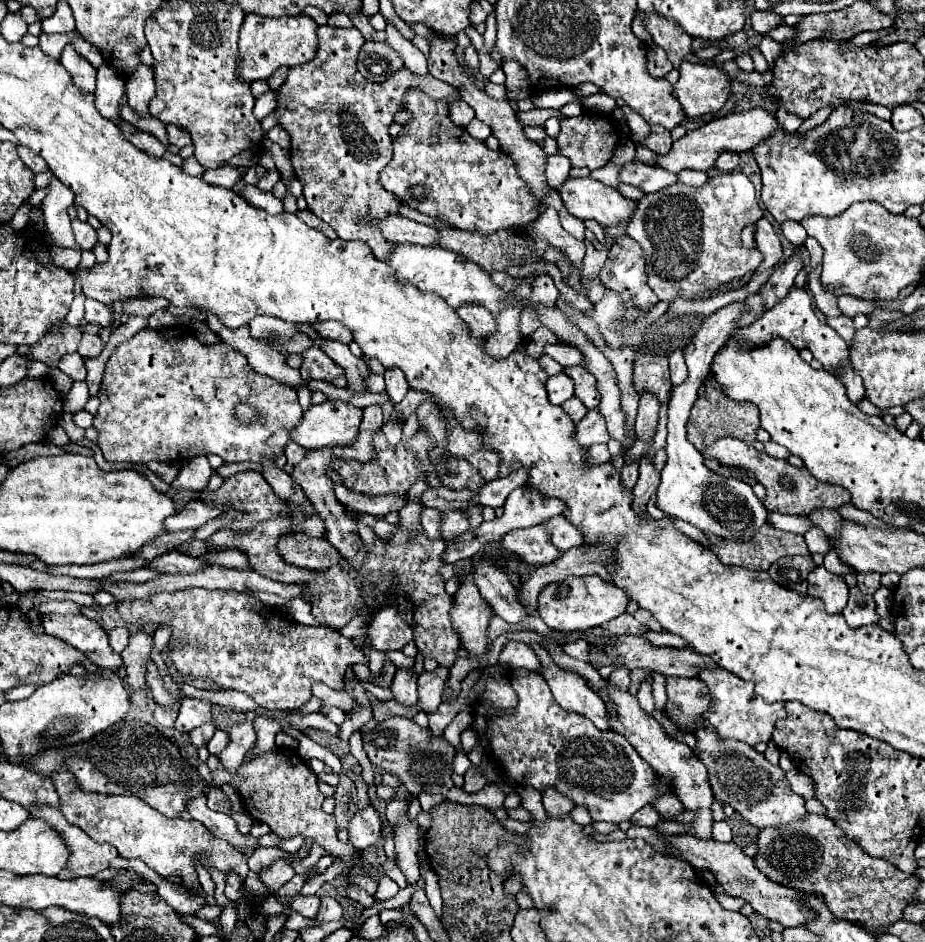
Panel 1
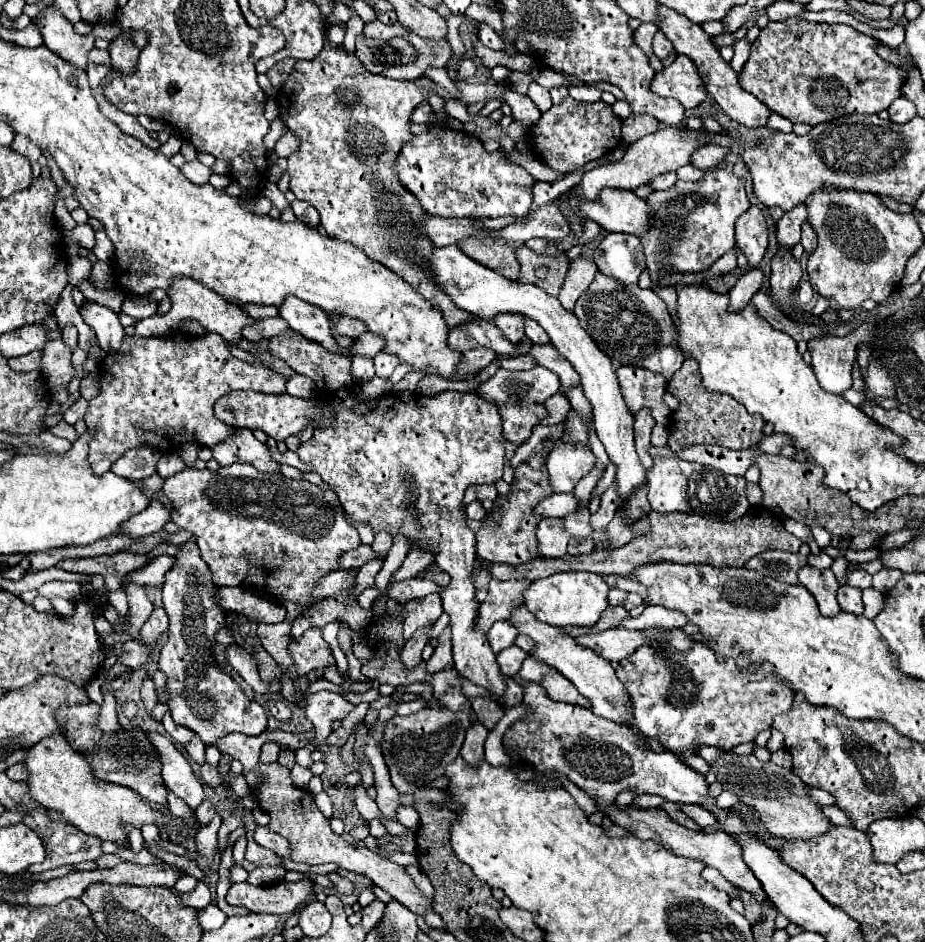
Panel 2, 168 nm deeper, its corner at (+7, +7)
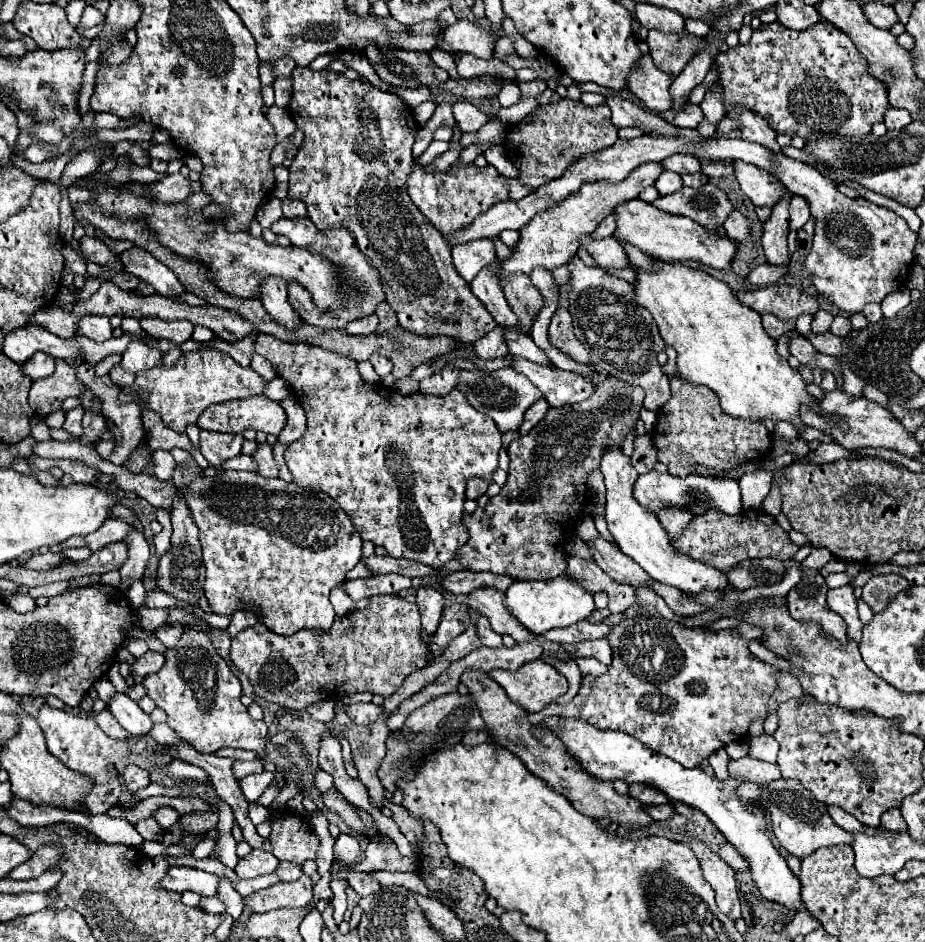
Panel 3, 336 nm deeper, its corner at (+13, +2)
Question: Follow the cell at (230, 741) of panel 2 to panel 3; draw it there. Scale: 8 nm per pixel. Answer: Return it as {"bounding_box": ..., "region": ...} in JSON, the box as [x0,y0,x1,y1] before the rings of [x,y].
{"bounding_box":[218,878,244,920],"region":[[[220,878],[218,896],[220,896],[220,900],[224,900],[224,904],[226,904],[226,914],[230,914],[234,920],[238,920],[238,916],[240,916],[242,910],[244,910],[244,902],[242,902],[244,898],[232,888],[230,880]]]}

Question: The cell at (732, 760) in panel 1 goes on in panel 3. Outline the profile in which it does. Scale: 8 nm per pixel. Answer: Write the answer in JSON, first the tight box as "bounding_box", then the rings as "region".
{"bounding_box":[756,778,852,858],"region":[[[780,778],[776,782],[764,784],[764,792],[756,804],[772,814],[772,830],[774,830],[778,842],[792,856],[806,858],[822,846],[838,846],[838,844],[852,846],[852,834],[848,834],[846,830],[836,826],[826,810],[826,804],[812,798],[812,792],[808,792],[804,786],[800,786],[800,782]]]}

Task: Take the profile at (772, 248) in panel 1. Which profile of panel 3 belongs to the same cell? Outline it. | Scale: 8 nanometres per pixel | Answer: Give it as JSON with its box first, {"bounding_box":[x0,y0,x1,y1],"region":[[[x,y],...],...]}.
{"bounding_box":[724,210,748,244],"region":[[[732,210],[730,212],[730,216],[726,218],[726,222],[724,222],[724,230],[726,230],[726,236],[728,238],[732,238],[734,242],[738,242],[738,244],[742,244],[744,240],[746,240],[746,236],[748,236],[748,220],[742,216],[742,212],[738,212],[738,210]]]}

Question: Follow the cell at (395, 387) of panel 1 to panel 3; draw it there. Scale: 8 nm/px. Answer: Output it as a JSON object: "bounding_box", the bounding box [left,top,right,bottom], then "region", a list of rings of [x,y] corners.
{"bounding_box":[370,354,392,376],"region":[[[372,354],[372,358],[370,358],[370,362],[372,362],[372,366],[374,366],[374,370],[378,372],[378,376],[388,376],[390,372],[392,372],[392,362],[388,360],[388,358],[384,358],[384,356],[380,356],[380,354]]]}

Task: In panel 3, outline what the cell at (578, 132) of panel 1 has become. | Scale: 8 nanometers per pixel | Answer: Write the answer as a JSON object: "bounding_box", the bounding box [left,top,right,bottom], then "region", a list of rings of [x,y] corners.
{"bounding_box":[506,98,618,188],"region":[[[562,98],[562,100],[552,102],[548,106],[538,106],[536,114],[530,120],[520,122],[512,130],[508,128],[508,132],[506,132],[506,152],[510,152],[512,164],[518,166],[518,170],[520,170],[518,180],[524,186],[536,188],[536,186],[542,186],[544,182],[550,182],[552,178],[560,178],[560,174],[564,174],[564,170],[572,162],[576,162],[576,158],[580,158],[588,152],[598,152],[598,150],[610,148],[616,140],[618,140],[618,128],[610,120],[610,108],[608,106],[584,106],[580,100]]]}

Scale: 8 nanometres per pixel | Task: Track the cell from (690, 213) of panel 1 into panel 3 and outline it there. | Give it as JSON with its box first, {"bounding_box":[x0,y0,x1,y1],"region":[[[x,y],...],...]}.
{"bounding_box":[652,184,732,232],"region":[[[704,184],[700,188],[682,188],[670,196],[662,196],[652,202],[656,208],[666,210],[670,214],[688,216],[698,224],[716,232],[722,226],[724,218],[732,212],[732,204],[726,194],[714,184]]]}

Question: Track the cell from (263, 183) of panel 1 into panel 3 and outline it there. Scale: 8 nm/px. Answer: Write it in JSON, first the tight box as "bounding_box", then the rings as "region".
{"bounding_box":[184,192,210,210],"region":[[[198,192],[198,194],[190,194],[190,196],[184,200],[184,204],[186,204],[188,210],[202,210],[204,206],[210,204],[210,200],[208,200],[208,194]]]}

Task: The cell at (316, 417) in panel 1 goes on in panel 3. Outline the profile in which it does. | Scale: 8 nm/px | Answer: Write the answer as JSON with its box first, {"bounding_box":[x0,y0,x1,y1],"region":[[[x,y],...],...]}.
{"bounding_box":[198,396,286,436],"region":[[[250,396],[208,406],[200,414],[198,426],[212,432],[244,432],[246,428],[254,428],[278,436],[286,426],[286,414],[278,402],[264,396]]]}

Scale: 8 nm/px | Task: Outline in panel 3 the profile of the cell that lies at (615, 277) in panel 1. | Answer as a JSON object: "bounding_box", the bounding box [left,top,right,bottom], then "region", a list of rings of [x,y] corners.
{"bounding_box":[582,238,630,270],"region":[[[584,238],[582,240],[582,248],[598,262],[600,268],[604,270],[610,270],[610,268],[626,268],[630,262],[628,262],[628,256],[624,252],[624,248],[618,244],[616,238],[602,238],[602,240],[596,240],[596,238]]]}

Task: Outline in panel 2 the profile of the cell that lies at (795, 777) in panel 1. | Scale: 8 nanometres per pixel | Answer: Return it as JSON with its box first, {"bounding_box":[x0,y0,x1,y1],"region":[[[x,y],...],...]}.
{"bounding_box":[808,787,836,805],"region":[[[810,787],[808,791],[810,791],[810,797],[814,803],[820,803],[820,805],[834,805],[836,803],[834,797],[830,797],[830,793],[826,793],[826,791],[820,791],[816,787]]]}

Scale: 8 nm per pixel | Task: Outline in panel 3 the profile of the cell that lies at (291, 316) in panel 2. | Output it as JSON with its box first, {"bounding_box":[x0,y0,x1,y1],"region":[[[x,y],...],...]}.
{"bounding_box":[260,278,302,328],"region":[[[264,278],[264,282],[260,284],[260,300],[268,314],[282,326],[296,328],[302,322],[288,302],[286,282],[282,278]]]}

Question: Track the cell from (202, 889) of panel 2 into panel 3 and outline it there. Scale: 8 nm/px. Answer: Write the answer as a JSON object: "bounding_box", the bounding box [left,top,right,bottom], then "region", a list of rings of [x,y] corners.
{"bounding_box":[200,896,226,914],"region":[[[212,896],[212,898],[202,898],[200,900],[200,908],[206,910],[206,912],[214,912],[214,914],[224,914],[226,910],[226,904],[218,898],[218,896]]]}

